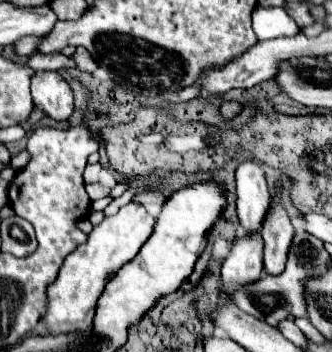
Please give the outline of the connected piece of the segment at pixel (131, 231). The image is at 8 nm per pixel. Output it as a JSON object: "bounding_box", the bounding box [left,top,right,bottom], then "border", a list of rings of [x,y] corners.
{"bounding_box":[41,203,155,335],"border":[[[127,203],[115,215],[105,217],[97,227],[93,227],[87,243],[67,255],[59,269],[57,281],[49,285],[47,313],[41,319],[47,325],[49,335],[89,331],[89,327],[93,327],[95,303],[101,291],[105,289],[107,281],[139,253],[141,245],[151,237],[153,225],[155,217],[143,205]]]}

